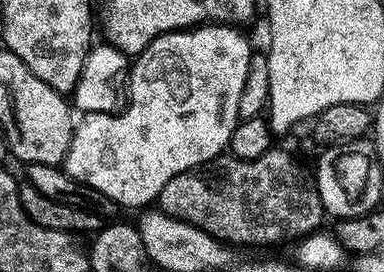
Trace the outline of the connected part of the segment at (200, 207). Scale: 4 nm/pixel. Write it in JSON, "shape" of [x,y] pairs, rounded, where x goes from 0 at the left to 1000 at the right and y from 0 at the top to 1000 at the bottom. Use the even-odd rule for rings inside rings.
{"shape":[[[708,544],[695,570],[661,592],[633,592],[609,570],[583,566],[531,614],[471,640],[427,691],[417,768],[438,798],[505,827],[602,912],[734,904],[742,890],[766,897],[831,857],[841,842],[839,801],[852,798],[815,643],[805,643],[750,563],[724,544]]]}

